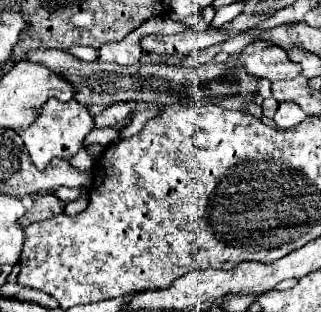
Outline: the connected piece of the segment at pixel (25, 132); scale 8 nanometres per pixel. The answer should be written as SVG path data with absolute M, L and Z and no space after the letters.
M48 99L40 111L38 111L38 117L34 119L32 125L24 127L18 131L18 135L24 139L24 145L26 149L30 151L30 157L32 157L32 163L38 167L38 169L44 169L46 163L54 157L72 157L76 155L82 145L84 145L84 139L86 135L94 129L94 117L90 115L88 107L78 103L78 101L58 101L58 99Z

